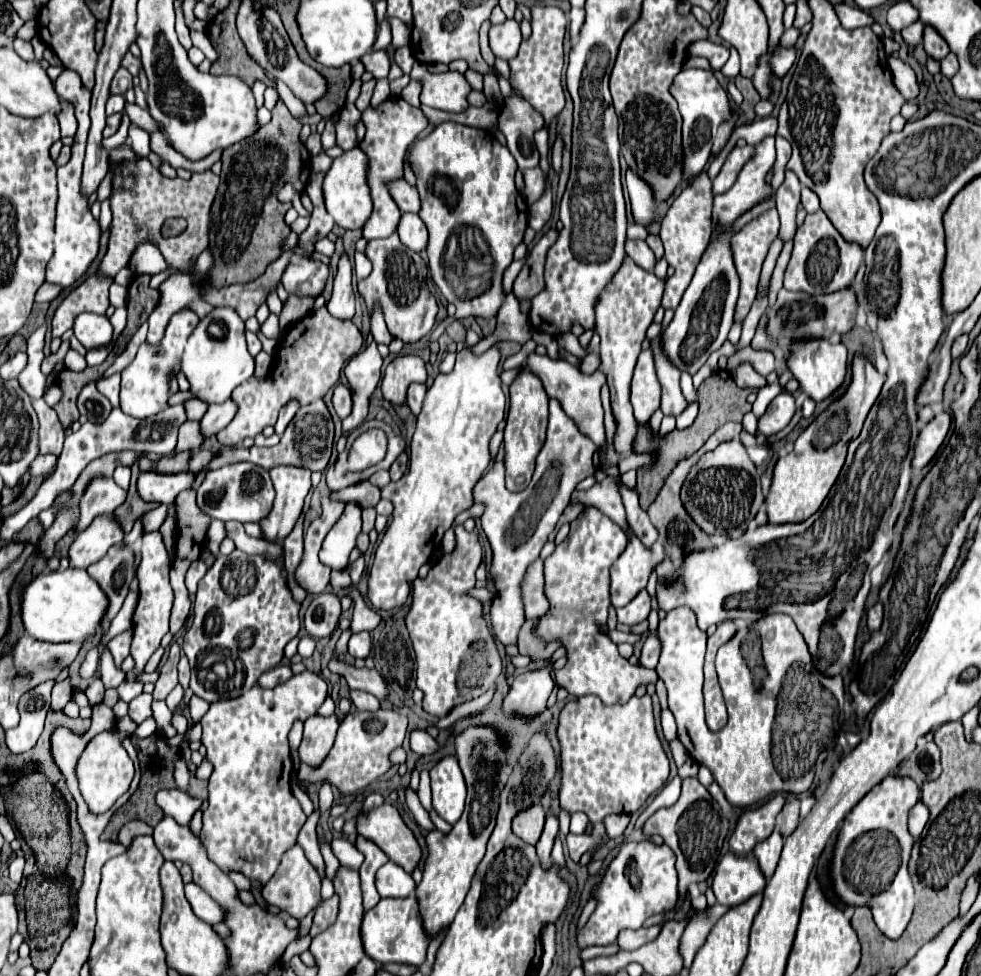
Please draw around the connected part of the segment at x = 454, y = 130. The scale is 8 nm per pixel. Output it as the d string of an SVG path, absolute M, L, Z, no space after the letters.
M444 121L434 131L418 139L410 153L408 163L416 175L416 187L420 193L420 219L428 227L428 269L436 287L442 291L448 303L456 305L456 319L464 317L496 317L504 293L502 273L512 263L516 245L522 243L528 227L528 213L524 197L514 187L514 173L518 169L508 147L500 145L484 129Z

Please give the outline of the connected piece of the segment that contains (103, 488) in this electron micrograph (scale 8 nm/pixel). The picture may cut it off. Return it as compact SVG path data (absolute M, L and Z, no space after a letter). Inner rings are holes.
M92 477L90 485L86 485L86 491L80 501L80 521L78 531L86 529L96 515L108 515L114 513L116 507L120 507L126 499L126 491L120 489L114 479L110 477Z

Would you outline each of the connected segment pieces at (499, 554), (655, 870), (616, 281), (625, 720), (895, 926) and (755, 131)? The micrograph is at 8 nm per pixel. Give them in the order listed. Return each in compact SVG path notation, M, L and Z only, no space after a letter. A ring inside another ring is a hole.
M550 399L546 441L536 457L536 471L530 485L520 493L510 493L504 487L504 461L496 461L482 477L482 481L474 485L474 503L484 503L486 507L480 521L482 531L486 533L492 547L492 565L488 573L496 587L496 599L490 605L490 627L502 645L516 643L518 631L524 623L520 583L526 567L540 557L540 549L548 541L548 535L554 531L576 485L588 475L594 475L598 467L598 447L578 431L574 421L560 409L560 403Z
M646 839L640 843L630 841L622 845L602 875L598 887L592 887L590 891L590 895L598 899L598 905L588 923L576 933L578 947L584 949L590 945L610 945L616 941L622 929L640 929L650 915L674 909L678 901L678 877L674 861L674 851L665 843L656 845Z
M624 257L618 273L610 279L610 285L602 289L602 297L598 297L596 311L596 331L600 335L600 357L602 357L602 371L608 377L612 411L618 423L618 431L614 437L614 447L620 455L632 453L632 441L636 437L638 423L632 415L630 405L630 381L632 371L640 353L640 345L646 337L646 329L654 319L656 309L660 307L660 299L664 293L664 281L660 281L654 273L642 271L630 257Z
M648 693L644 697L632 697L624 705L610 707L604 705L596 695L570 701L560 713L558 737L562 749L560 807L570 815L582 811L592 823L592 833L566 837L570 859L578 863L584 853L594 853L608 843L604 829L606 815L634 813L652 793L664 787L670 761L654 727L652 701Z
M886 777L878 787L874 787L868 795L862 797L862 801L850 811L846 817L840 833L838 833L838 843L834 849L832 857L832 881L834 881L834 891L836 895L846 903L846 905L868 905L872 909L874 921L878 929L888 937L888 939L898 939L914 909L914 889L912 889L912 879L908 873L908 859L910 851L914 845L914 837L908 833L906 821L908 821L908 811L910 807L920 799L918 787L910 777Z
M762 117L762 119L756 119L756 121L750 123L750 125L738 127L736 131L733 131L728 143L720 152L720 155L710 163L708 175L714 179L714 175L720 171L728 154L736 146L739 139L746 139L748 145L756 145L756 143L760 143L764 137L776 135L776 129L778 129L776 117Z

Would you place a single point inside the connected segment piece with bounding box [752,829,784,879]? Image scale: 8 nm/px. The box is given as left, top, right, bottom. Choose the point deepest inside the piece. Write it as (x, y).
(767, 852)

